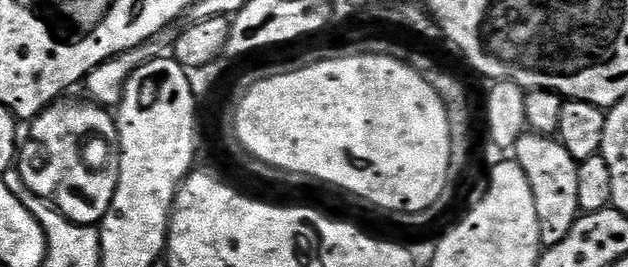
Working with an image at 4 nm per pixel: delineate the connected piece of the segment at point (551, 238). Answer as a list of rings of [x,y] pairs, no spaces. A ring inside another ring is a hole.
[[[527,131],[513,146],[513,159],[524,170],[528,186],[532,186],[532,198],[536,198],[536,218],[540,218],[540,238],[546,248],[556,246],[568,238],[568,230],[577,222],[580,215],[580,198],[576,183],[579,161],[564,150],[561,140],[549,136],[539,136]]]

